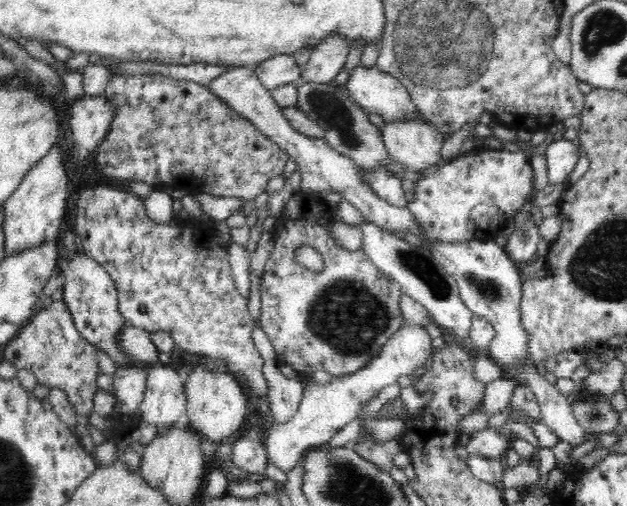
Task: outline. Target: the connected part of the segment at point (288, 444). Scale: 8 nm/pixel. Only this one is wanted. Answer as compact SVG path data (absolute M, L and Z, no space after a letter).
M406 324L389 337L374 359L352 375L333 377L330 383L324 385L301 380L304 383L304 395L296 413L286 423L274 422L268 429L268 437L263 444L269 461L287 473L300 462L306 449L327 445L338 429L359 417L364 403L376 398L385 387L396 384L401 376L411 376L418 366L424 365L437 344L425 327Z

